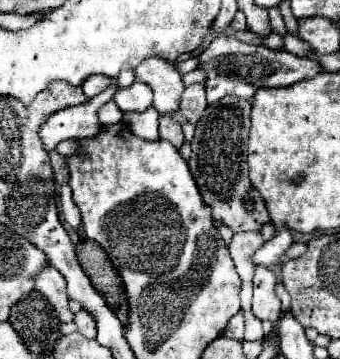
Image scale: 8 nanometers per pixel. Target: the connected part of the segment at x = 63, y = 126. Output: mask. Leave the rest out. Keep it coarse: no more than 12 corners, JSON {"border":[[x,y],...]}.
{"border":[[117,79],[89,103],[51,115],[41,127],[45,149],[97,135],[97,105],[111,101]]}

